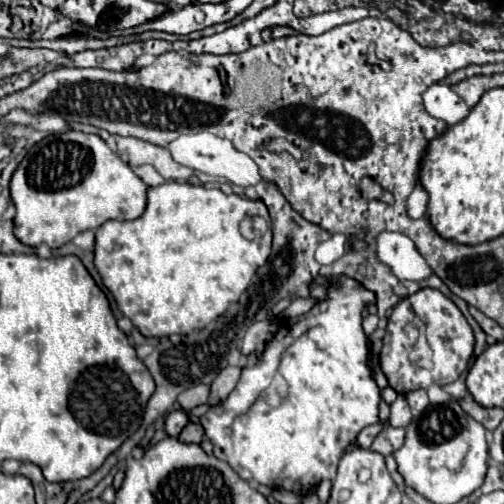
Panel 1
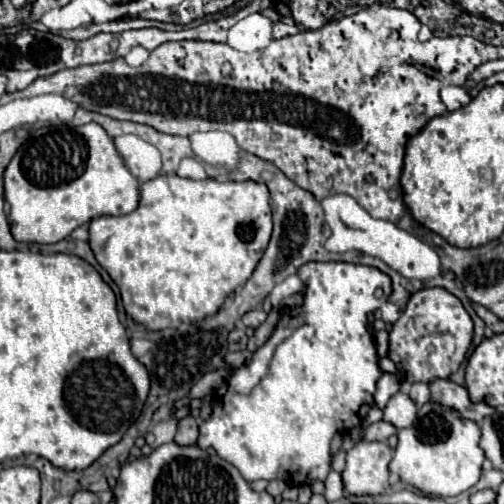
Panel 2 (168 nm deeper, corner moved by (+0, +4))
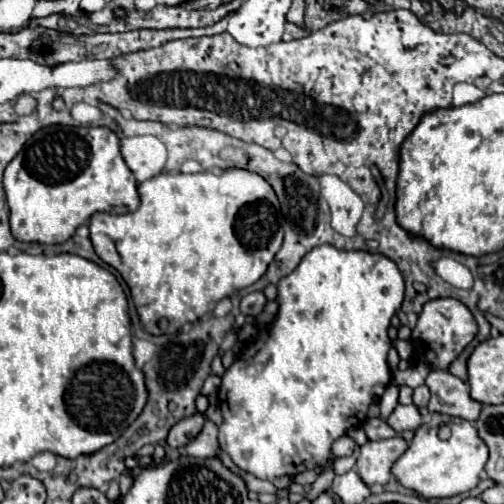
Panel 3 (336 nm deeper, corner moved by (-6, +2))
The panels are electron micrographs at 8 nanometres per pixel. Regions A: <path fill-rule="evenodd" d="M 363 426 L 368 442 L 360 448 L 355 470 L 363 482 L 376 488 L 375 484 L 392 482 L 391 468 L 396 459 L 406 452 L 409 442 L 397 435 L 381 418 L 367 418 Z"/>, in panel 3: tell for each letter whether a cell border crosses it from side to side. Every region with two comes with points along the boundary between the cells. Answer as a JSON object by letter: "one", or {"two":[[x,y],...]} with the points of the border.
{"A":{"two":[[396,435],[382,439],[368,441]]}}

